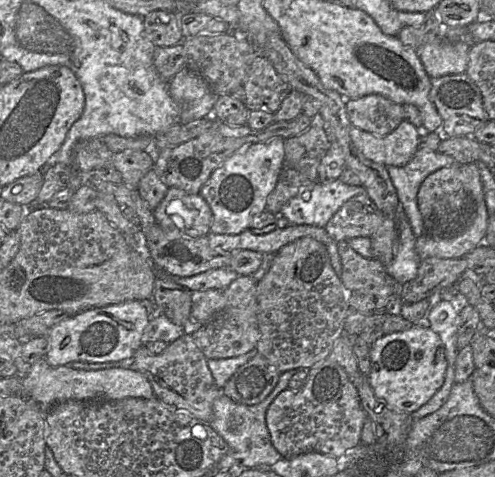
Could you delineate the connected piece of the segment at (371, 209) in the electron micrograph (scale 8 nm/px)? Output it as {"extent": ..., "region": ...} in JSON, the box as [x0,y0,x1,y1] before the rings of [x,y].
{"extent":[324,192,384,242],"region":[[[365,192],[346,201],[324,228],[337,242],[354,237],[371,237],[384,217]]]}

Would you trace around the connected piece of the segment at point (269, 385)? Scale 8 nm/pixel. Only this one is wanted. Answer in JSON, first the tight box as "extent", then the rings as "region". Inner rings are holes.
{"extent":[221,353,280,405],"region":[[[257,353],[236,370],[221,392],[236,403],[256,405],[270,394],[280,375],[274,366]]]}

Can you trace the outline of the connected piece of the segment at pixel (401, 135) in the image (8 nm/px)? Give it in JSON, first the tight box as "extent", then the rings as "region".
{"extent":[350,120,422,166],"region":[[[403,120],[388,135],[376,136],[354,126],[350,138],[354,146],[369,160],[384,166],[404,166],[418,148],[422,131]]]}

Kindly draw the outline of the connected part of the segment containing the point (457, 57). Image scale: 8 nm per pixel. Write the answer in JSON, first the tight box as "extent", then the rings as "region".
{"extent":[416,40,470,78],"region":[[[434,40],[420,46],[416,53],[428,76],[438,78],[465,73],[470,47],[463,42]]]}

